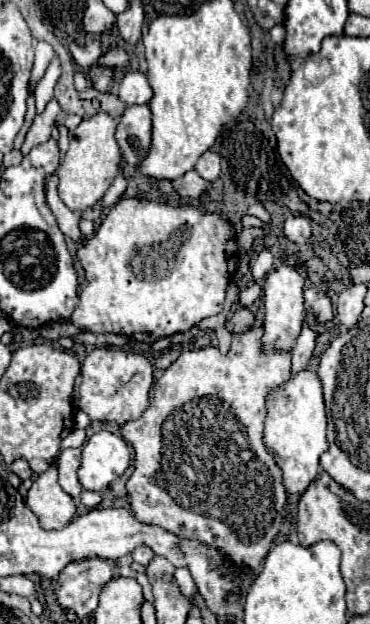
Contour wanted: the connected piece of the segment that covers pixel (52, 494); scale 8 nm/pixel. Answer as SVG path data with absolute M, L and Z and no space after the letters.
M49 468L33 482L25 502L45 530L63 528L77 512L73 498L59 486L55 468Z

